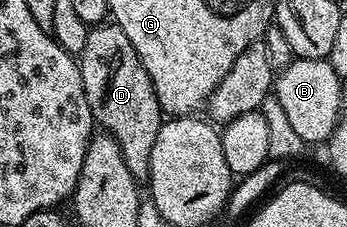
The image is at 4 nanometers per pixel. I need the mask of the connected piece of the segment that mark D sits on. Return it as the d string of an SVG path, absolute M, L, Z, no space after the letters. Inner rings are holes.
M97 24L87 36L87 44L79 55L83 92L93 113L93 121L104 133L110 134L127 160L127 168L138 180L148 179L151 148L163 121L161 105L155 96L151 76L143 68L135 44L127 40L127 32L116 24Z

